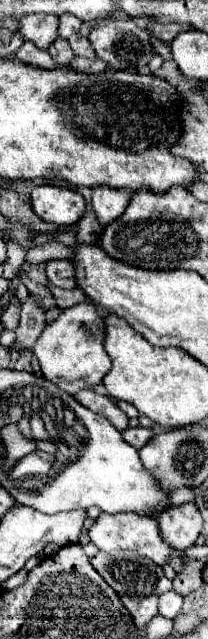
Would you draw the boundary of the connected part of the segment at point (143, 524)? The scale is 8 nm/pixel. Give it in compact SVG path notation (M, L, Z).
M134 512L100 514L94 520L94 524L88 528L88 536L90 536L90 542L94 546L98 546L100 550L104 550L104 552L134 550L134 552L140 552L142 556L150 558L156 564L168 564L168 558L170 558L170 552L172 552L172 548L168 548L168 544L164 544L164 540L160 540L158 522L154 518L136 516Z

